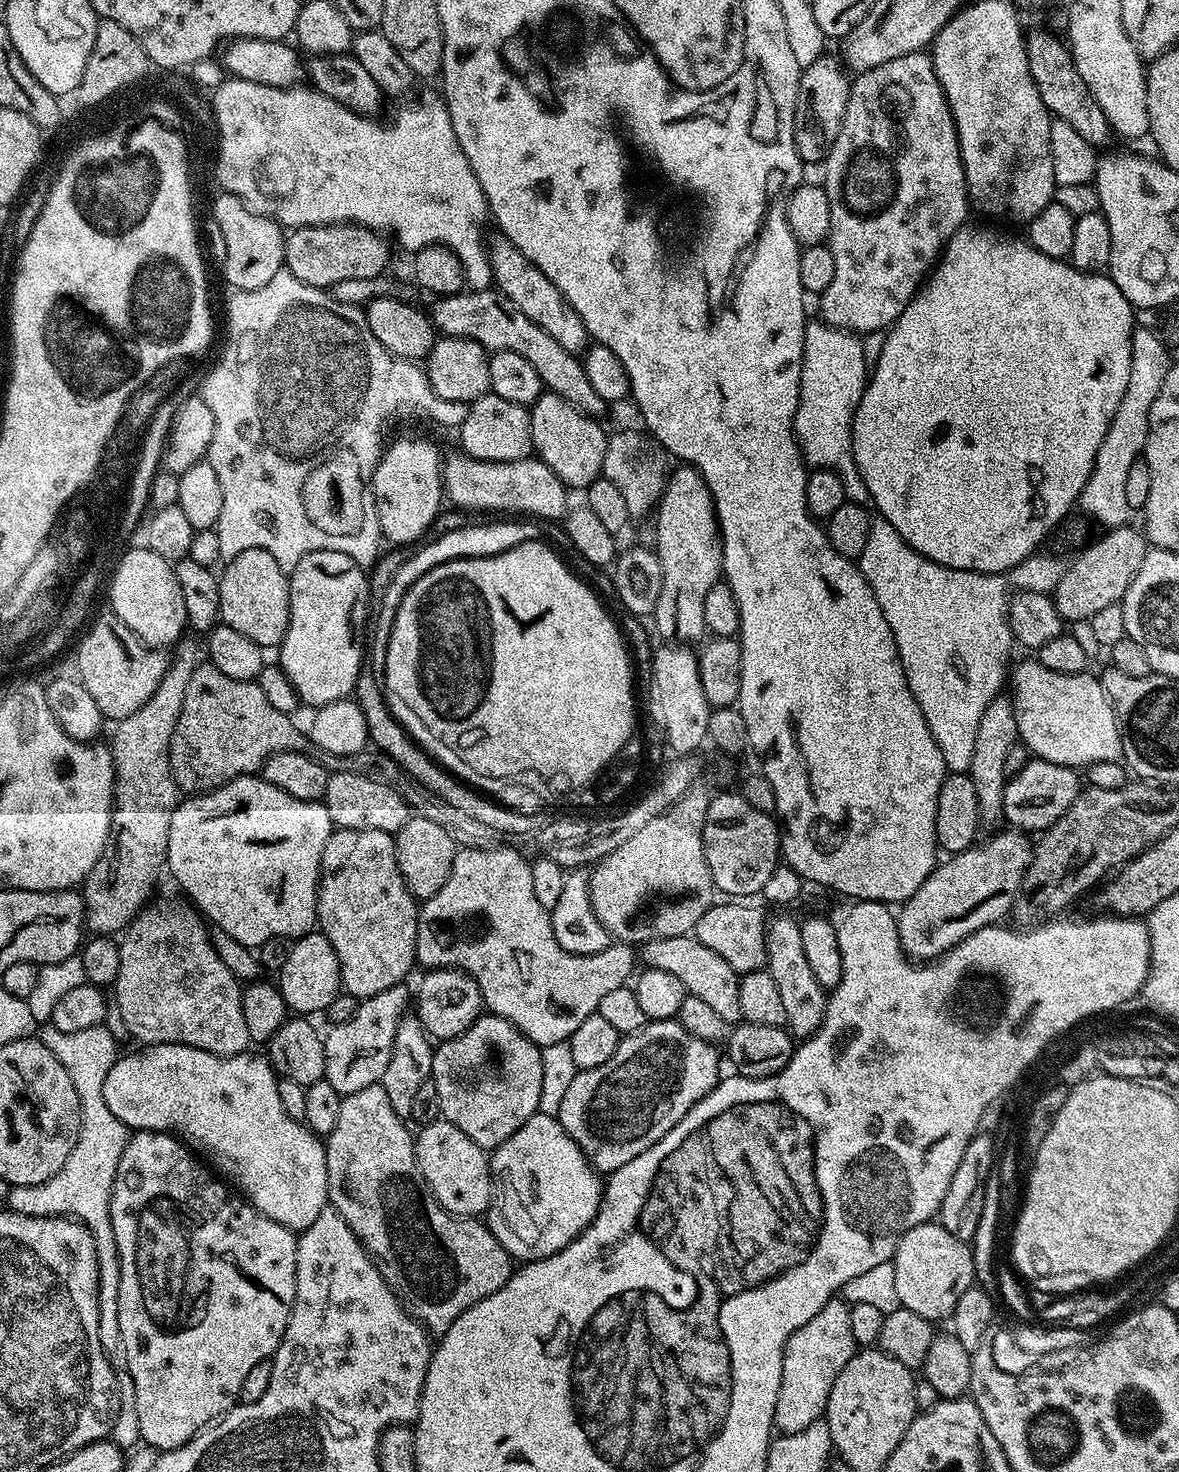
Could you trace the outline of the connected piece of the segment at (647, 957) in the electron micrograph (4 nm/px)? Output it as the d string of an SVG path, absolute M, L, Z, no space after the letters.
M695 935L651 940L639 949L638 956L644 968L666 970L666 974L674 974L674 978L682 982L685 993L694 998L702 998L702 1002L706 1002L710 1010L718 1013L718 1018L722 1018L725 1025L732 1026L740 1020L738 986L741 973L736 972L724 958L714 954L710 946L702 946Z

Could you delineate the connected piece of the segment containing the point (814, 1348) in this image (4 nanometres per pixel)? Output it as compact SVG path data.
M833 1298L786 1342L782 1358L782 1386L778 1386L773 1425L781 1433L797 1432L806 1430L806 1426L821 1419L828 1411L830 1390L838 1374L857 1351L854 1333L850 1331L850 1307L843 1299Z

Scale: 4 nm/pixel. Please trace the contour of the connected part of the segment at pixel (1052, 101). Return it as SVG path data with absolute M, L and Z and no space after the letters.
M1036 28L1025 35L1024 45L1028 51L1028 65L1034 78L1034 86L1038 86L1042 102L1046 102L1053 117L1078 130L1078 134L1082 134L1082 138L1086 138L1086 142L1093 146L1101 146L1100 144L1106 143L1108 139L1113 139L1110 122L1106 114L1102 114L1102 106L1098 106L1094 94L1090 94L1090 86L1082 82L1082 74L1078 74L1074 66L1067 43L1064 43L1061 37L1059 40L1052 32L1043 32L1042 29Z

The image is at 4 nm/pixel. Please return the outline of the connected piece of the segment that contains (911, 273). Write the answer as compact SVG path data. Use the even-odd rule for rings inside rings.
M927 51L906 54L902 58L894 58L891 62L882 62L882 66L874 66L870 70L861 72L851 81L846 102L846 114L842 118L840 133L838 138L834 138L822 164L825 174L822 187L827 202L830 204L828 245L834 256L834 282L830 282L830 286L826 286L826 290L819 297L819 319L835 328L842 328L845 332L867 334L874 331L885 331L892 327L892 323L902 314L902 310L906 310L906 306L916 295L922 281L939 261L945 244L959 228L965 227L967 220L964 219L967 218L968 212L970 213L966 174L962 166L962 154L958 146L954 118L950 114L946 94L934 74L931 55Z

